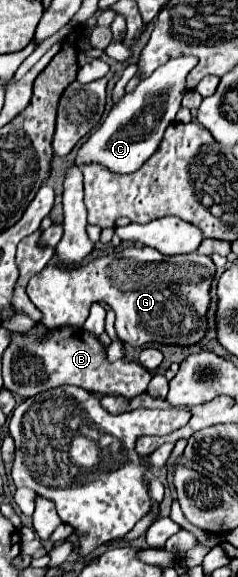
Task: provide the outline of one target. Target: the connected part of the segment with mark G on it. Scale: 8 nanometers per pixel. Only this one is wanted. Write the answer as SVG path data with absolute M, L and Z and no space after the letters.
M130 246L120 252L100 256L92 262L80 266L58 266L50 262L42 272L38 272L26 286L28 298L36 304L42 312L42 324L46 328L60 328L60 326L74 326L82 328L90 306L94 302L108 304L116 314L116 334L130 346L146 346L152 342L168 344L168 346L192 346L198 344L208 332L208 308L210 308L210 286L216 274L216 266L212 258L202 254L182 254L182 256L164 256L154 248L138 248Z

